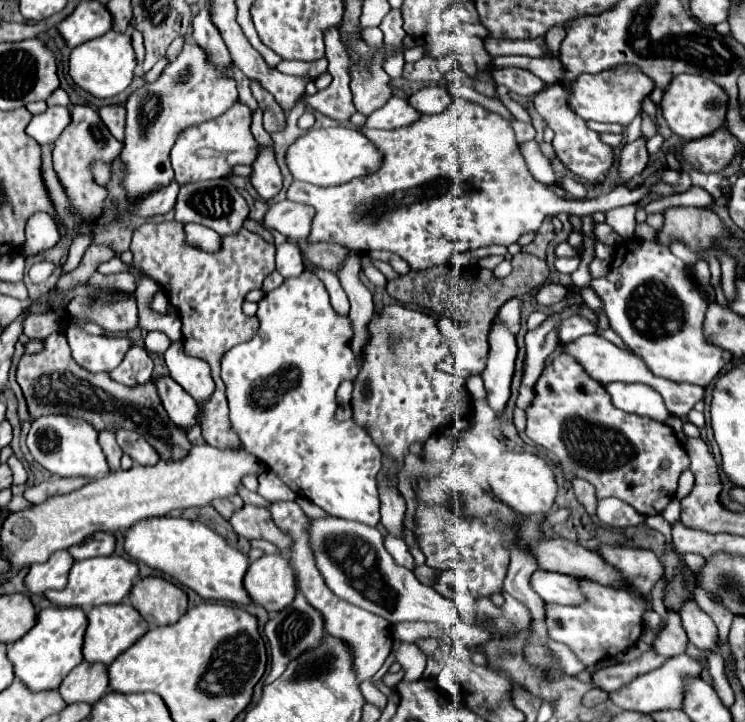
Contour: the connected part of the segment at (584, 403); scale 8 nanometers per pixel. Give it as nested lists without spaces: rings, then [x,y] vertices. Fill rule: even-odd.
[[[559,354],[549,366],[545,366],[533,390],[535,400],[525,410],[527,436],[559,458],[559,468],[567,480],[583,478],[595,486],[599,500],[615,496],[631,504],[643,516],[659,514],[673,500],[677,490],[677,478],[683,470],[689,468],[689,456],[685,454],[683,444],[677,440],[675,432],[667,424],[617,410],[611,404],[611,398],[607,396],[603,386],[591,380],[583,366],[569,354]],[[663,462],[669,462],[669,468],[663,468]]]

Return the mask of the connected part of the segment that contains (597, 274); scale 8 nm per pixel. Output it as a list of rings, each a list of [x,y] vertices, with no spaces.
[[[593,258],[591,260],[591,264],[589,264],[589,274],[591,274],[591,278],[601,278],[601,276],[605,276],[609,272],[609,264],[607,262],[603,262],[603,260],[599,260],[599,258]]]

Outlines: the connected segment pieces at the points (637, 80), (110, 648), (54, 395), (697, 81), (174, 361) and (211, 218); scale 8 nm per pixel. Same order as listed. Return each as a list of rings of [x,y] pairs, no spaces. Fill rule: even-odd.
[[[619,64],[615,68],[603,70],[599,74],[581,74],[571,86],[569,106],[583,118],[595,122],[611,122],[627,126],[637,114],[643,112],[643,100],[651,94],[655,82],[641,72],[635,64]]]
[[[113,604],[113,606],[95,606],[89,610],[89,626],[85,632],[83,656],[87,662],[103,662],[111,664],[121,652],[133,646],[147,630],[149,624],[131,604]]]
[[[55,332],[45,340],[43,352],[35,356],[23,356],[17,366],[17,384],[23,390],[27,410],[31,418],[47,414],[67,414],[87,420],[95,430],[127,428],[139,432],[161,456],[161,460],[181,460],[191,450],[191,442],[183,428],[177,428],[167,416],[155,384],[147,382],[137,388],[127,388],[109,378],[109,374],[91,374],[75,364],[71,358],[67,340]]]
[[[679,74],[663,92],[661,100],[663,118],[667,120],[669,128],[681,136],[683,140],[697,140],[709,136],[709,132],[719,130],[725,124],[727,114],[727,92],[719,88],[713,80],[695,74]]]
[[[181,340],[171,342],[167,348],[165,364],[169,368],[169,376],[183,386],[187,394],[191,394],[199,406],[197,420],[201,420],[203,404],[211,398],[211,392],[215,392],[215,382],[211,378],[211,368],[207,362],[197,360],[195,356],[185,354]]]
[[[227,178],[183,184],[179,190],[177,202],[175,202],[175,220],[183,222],[183,224],[187,224],[187,222],[203,224],[223,236],[239,232],[247,216],[249,216],[249,206],[247,206],[245,198],[239,194],[239,190]]]

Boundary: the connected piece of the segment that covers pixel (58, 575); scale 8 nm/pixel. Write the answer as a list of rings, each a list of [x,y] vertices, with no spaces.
[[[59,550],[43,564],[33,564],[25,578],[31,594],[43,594],[47,590],[61,590],[67,586],[67,576],[75,560],[67,550]]]

